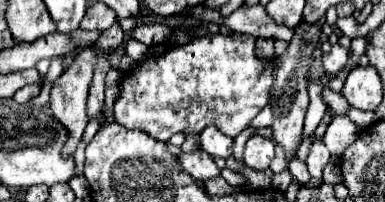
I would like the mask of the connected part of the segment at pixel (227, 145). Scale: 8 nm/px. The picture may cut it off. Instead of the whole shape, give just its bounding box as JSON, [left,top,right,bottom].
[200,125,234,159]

